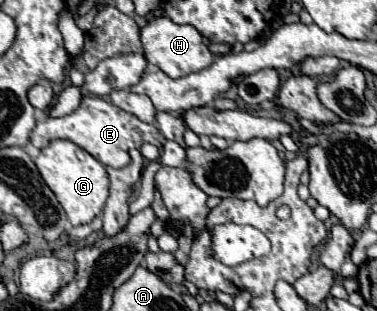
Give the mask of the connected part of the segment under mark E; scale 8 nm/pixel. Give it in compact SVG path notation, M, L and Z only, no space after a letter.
M95 95L83 97L79 109L73 111L71 115L65 115L59 119L47 117L45 121L37 123L37 127L31 133L31 143L39 149L49 145L49 141L53 141L53 139L73 141L75 145L79 145L81 149L85 149L87 153L97 157L97 161L101 161L107 167L115 167L115 169L129 165L129 161L131 161L129 149L141 149L143 143L151 143L161 149L167 141L155 125L143 123L141 119L133 117L131 113L125 113L117 105L103 101L101 97L95 97Z

